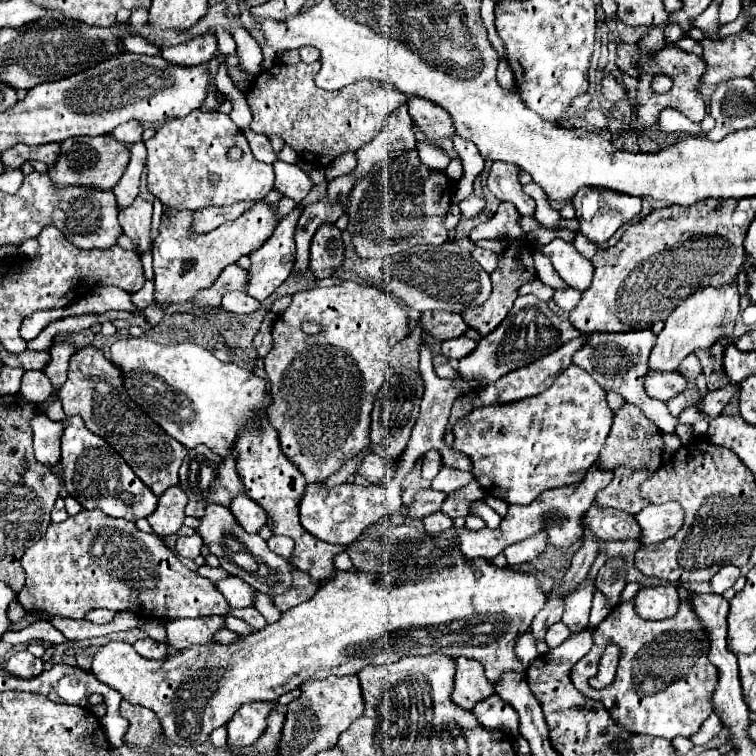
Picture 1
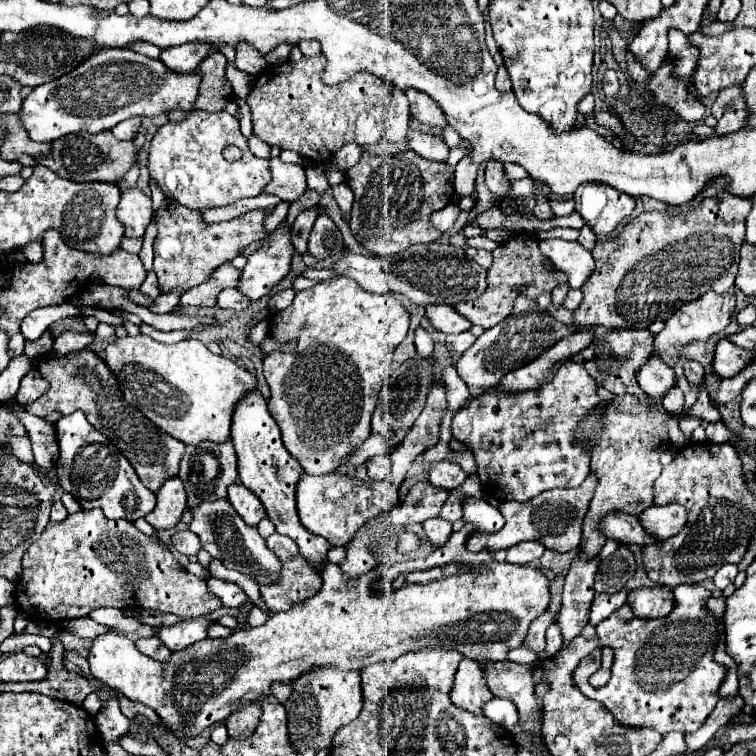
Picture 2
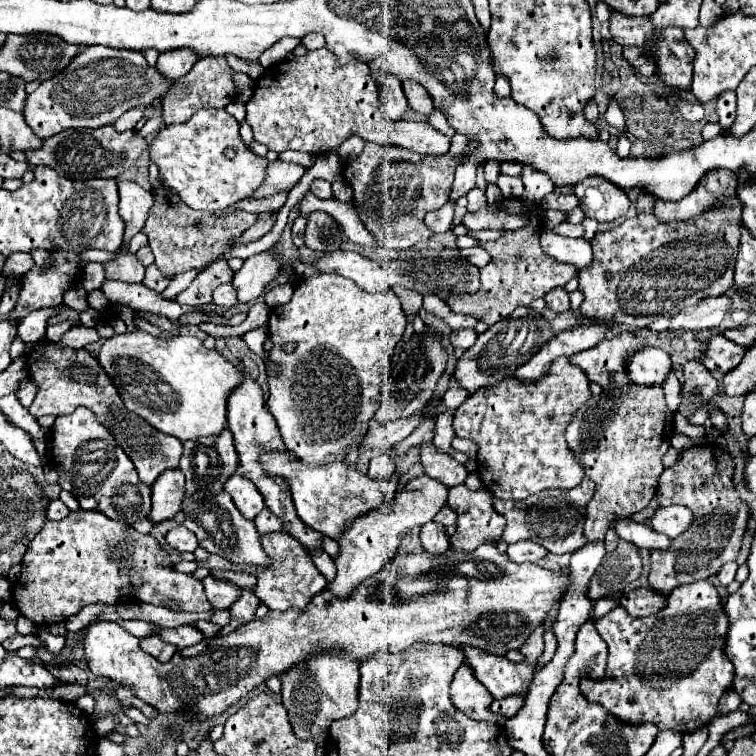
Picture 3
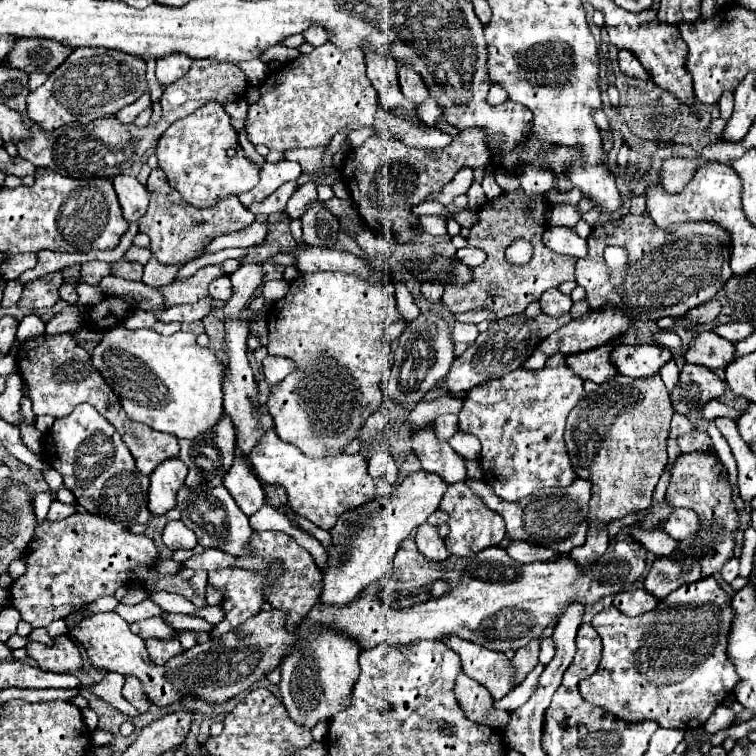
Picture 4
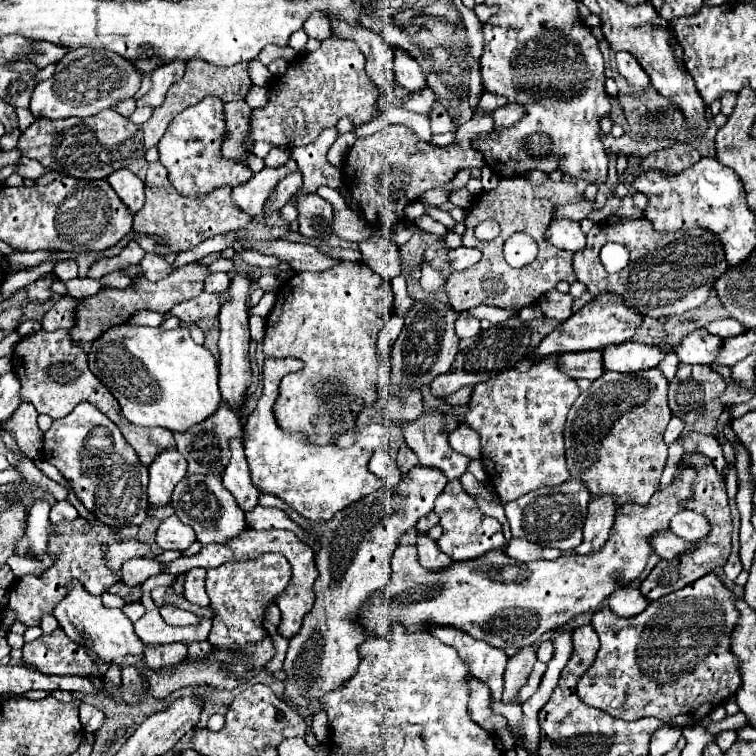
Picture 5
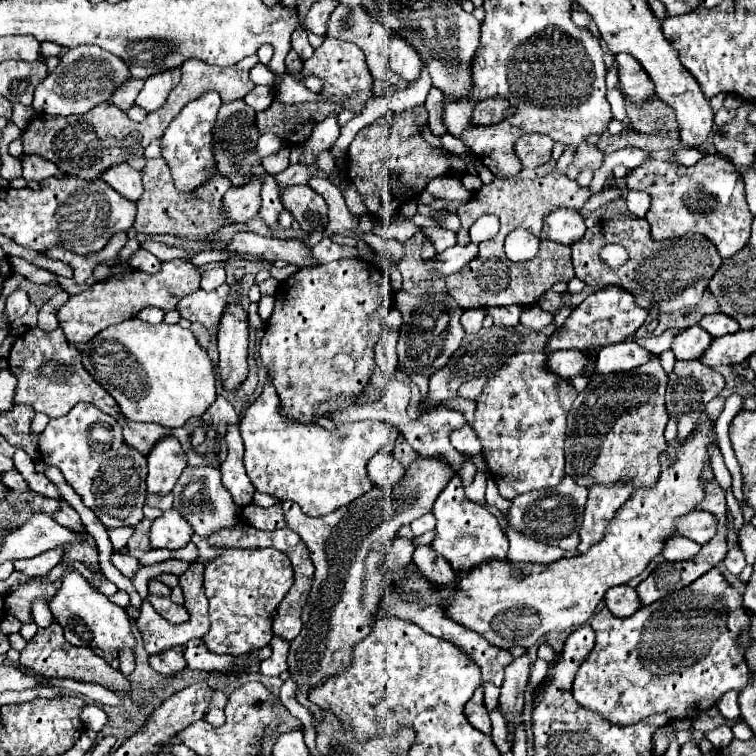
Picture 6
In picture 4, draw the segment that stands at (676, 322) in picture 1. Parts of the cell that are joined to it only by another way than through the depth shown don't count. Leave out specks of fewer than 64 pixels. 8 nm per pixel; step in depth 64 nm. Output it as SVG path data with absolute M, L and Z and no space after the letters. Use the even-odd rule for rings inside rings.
M708 300L706 304L700 304L700 306L696 306L696 308L692 308L688 314L686 314L686 318L688 320L700 320L700 322L712 322L716 316L718 316L718 312L722 310L722 304L718 302L718 300Z

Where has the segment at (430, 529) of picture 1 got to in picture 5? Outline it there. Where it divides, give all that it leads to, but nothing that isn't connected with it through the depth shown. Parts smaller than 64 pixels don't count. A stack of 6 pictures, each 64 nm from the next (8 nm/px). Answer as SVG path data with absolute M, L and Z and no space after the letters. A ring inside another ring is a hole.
M418 534L416 546L418 546L418 562L426 570L440 572L440 570L446 570L452 564L452 560L448 560L448 556L444 556L444 552L440 552L440 548L436 546L434 540Z

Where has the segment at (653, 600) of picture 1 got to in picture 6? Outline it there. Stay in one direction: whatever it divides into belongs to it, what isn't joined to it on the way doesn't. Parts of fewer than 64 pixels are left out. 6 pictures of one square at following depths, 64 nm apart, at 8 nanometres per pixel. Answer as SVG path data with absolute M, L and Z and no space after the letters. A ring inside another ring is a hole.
M624 584L624 586L612 586L606 592L606 596L604 596L604 604L618 618L632 616L640 608L636 590L632 586L628 586L628 584Z

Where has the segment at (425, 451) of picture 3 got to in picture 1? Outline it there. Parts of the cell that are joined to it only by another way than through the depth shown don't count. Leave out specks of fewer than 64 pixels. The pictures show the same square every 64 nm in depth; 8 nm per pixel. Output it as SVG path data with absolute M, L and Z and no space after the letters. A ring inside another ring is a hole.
M442 466L438 476L432 480L432 488L434 490L442 490L442 492L452 492L452 490L458 490L460 486L468 484L472 480L472 476L468 472L460 472L456 468L450 468L450 466Z

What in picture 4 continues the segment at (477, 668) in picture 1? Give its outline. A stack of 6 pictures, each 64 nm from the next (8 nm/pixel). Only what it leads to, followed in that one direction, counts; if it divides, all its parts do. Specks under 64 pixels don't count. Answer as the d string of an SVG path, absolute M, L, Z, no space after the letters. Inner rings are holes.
M460 674L456 678L456 698L472 722L484 724L494 730L504 730L510 714L494 708L490 692L476 680Z

